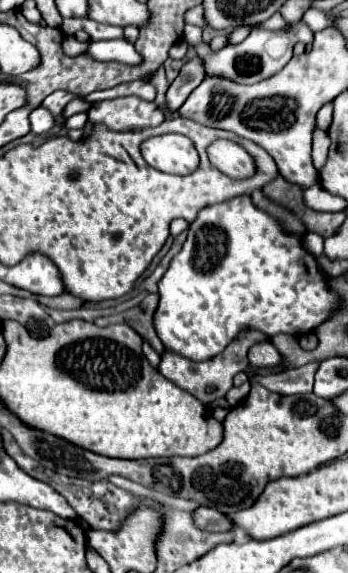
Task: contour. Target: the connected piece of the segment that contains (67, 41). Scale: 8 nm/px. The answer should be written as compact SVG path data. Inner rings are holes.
M70 35L64 38L62 42L62 50L66 55L74 57L76 55L84 53L90 43L91 40L88 40L86 42L80 42L75 39L74 35Z

